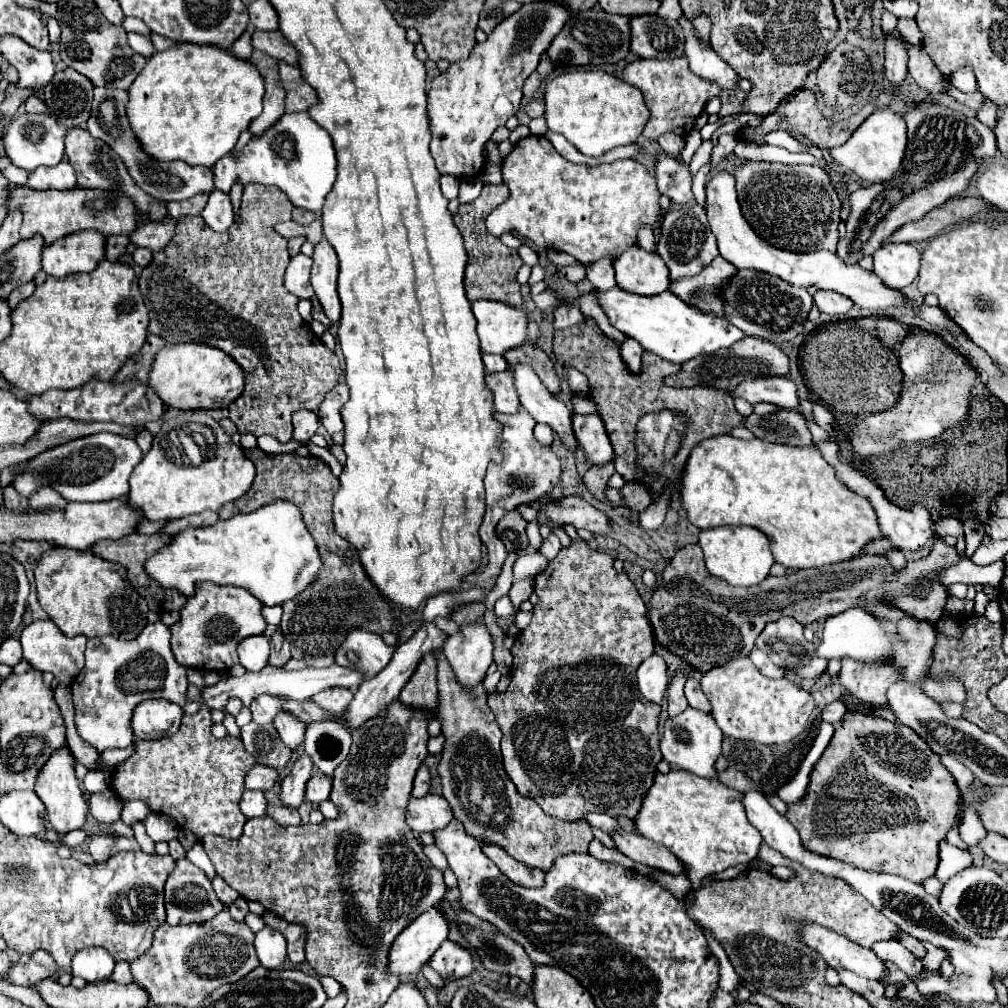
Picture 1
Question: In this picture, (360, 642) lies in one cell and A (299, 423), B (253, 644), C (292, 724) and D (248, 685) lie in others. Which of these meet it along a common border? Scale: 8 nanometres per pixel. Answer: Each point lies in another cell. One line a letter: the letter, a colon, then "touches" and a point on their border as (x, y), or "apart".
A: apart
B: apart
C: apart
D: touches (352, 667)

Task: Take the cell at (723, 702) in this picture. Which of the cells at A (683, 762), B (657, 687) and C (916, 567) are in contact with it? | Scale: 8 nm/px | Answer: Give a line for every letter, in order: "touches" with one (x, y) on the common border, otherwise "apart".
A: touches (715, 721)
B: apart
C: touches (724, 663)

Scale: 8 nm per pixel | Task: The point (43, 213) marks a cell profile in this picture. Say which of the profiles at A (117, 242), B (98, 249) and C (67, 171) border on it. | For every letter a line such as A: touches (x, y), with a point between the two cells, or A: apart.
A: touches (118, 234)
B: touches (76, 232)
C: touches (50, 188)

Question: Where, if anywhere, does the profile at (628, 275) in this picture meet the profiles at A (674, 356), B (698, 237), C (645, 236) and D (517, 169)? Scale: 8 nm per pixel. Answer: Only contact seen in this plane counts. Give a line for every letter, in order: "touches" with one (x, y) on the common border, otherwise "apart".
A: touches (640, 294)
B: touches (665, 265)
C: touches (647, 250)
D: touches (625, 250)

